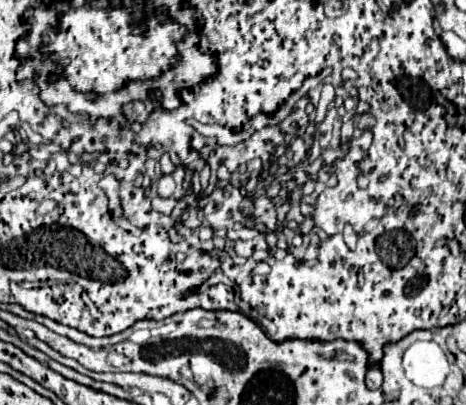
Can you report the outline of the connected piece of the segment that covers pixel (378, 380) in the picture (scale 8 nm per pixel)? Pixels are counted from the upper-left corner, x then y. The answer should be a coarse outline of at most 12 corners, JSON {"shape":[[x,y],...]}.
{"shape":[[378,361],[370,365],[366,387],[378,389],[382,385],[382,373]]}

